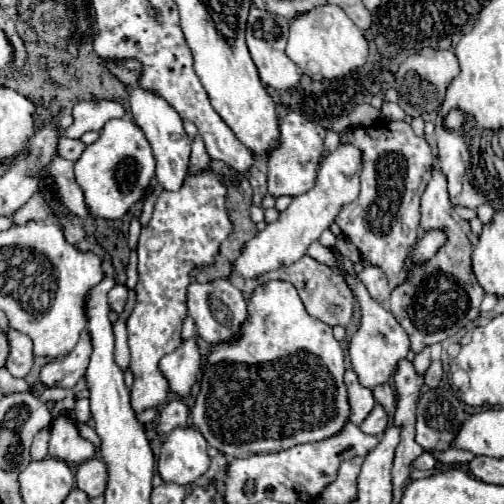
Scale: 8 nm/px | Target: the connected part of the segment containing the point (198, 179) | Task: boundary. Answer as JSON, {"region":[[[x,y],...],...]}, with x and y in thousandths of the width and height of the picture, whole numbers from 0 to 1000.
{"region":[[[421,339],[381,347],[349,383],[321,379],[294,450],[274,478],[274,565],[270,605],[254,629],[254,688],[266,764],[258,804],[270,819],[313,808],[333,792],[333,760],[313,736],[313,716],[357,688],[357,653],[369,629],[369,569],[381,562],[377,538],[393,526],[425,522],[425,506],[460,442],[444,411],[448,371],[425,355]]]}

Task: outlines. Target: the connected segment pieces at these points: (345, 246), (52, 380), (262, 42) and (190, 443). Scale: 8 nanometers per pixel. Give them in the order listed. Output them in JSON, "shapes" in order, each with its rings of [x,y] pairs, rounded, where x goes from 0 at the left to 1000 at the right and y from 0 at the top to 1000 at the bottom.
{"shapes":[[[[675,464],[669,470],[665,488],[696,520],[708,522],[716,516],[716,506],[708,490],[702,488],[692,474],[687,474],[683,466]]],[[[167,657],[159,665],[159,677],[143,700],[135,700],[123,712],[99,716],[79,732],[75,760],[91,764],[91,768],[143,772],[167,748],[171,712],[179,712],[179,665],[175,665],[175,657]]],[[[504,10],[496,14],[496,30],[492,30],[492,46],[488,46],[488,89],[496,97],[500,121],[512,137],[512,149],[516,149],[520,165],[528,165],[544,177],[579,177],[595,161],[591,133],[583,133],[583,125],[563,105],[571,46],[575,42],[567,34],[556,34],[556,30],[532,26],[532,22],[516,22]]],[[[353,847],[329,863],[313,911],[313,938],[325,958],[373,962],[409,938],[417,911],[409,871],[393,851]]]]}

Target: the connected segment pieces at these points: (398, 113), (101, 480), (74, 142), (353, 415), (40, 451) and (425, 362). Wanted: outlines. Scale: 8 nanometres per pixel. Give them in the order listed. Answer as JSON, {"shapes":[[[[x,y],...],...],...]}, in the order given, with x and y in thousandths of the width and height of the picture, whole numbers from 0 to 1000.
{"shapes":[[[[762,200],[762,204],[758,204],[754,224],[758,224],[762,236],[778,236],[778,240],[806,232],[806,224],[794,216],[794,208],[790,208],[790,204],[774,204],[774,200]]],[[[194,907],[159,919],[151,931],[151,966],[175,986],[198,986],[210,970],[210,923]]],[[[119,272],[119,280],[115,280],[115,308],[119,308],[123,315],[135,315],[135,319],[151,319],[151,315],[163,308],[167,292],[171,292],[171,288],[167,288],[163,280],[155,280],[155,276]]],[[[687,732],[683,760],[690,772],[690,796],[694,796],[694,839],[714,843],[742,808],[742,784],[734,772],[710,760],[710,748],[702,744],[698,732]]],[[[95,847],[71,859],[63,887],[60,887],[63,911],[91,911],[95,907],[95,875],[99,875],[99,851]]],[[[837,692],[837,696],[821,708],[821,728],[825,728],[825,736],[829,736],[833,744],[841,744],[841,736],[849,732],[849,724],[853,724],[853,696],[849,696],[849,692]]]]}

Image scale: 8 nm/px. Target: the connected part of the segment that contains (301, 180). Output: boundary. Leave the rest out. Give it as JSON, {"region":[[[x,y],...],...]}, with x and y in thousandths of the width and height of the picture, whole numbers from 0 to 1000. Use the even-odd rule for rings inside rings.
{"region":[[[579,220],[560,236],[556,280],[532,304],[532,319],[528,319],[528,327],[532,327],[532,383],[536,387],[587,391],[587,387],[607,383],[615,371],[623,371],[623,355],[631,343],[635,308],[639,308],[643,268],[647,268],[643,252],[635,252],[631,244],[615,244],[595,224]]]}

